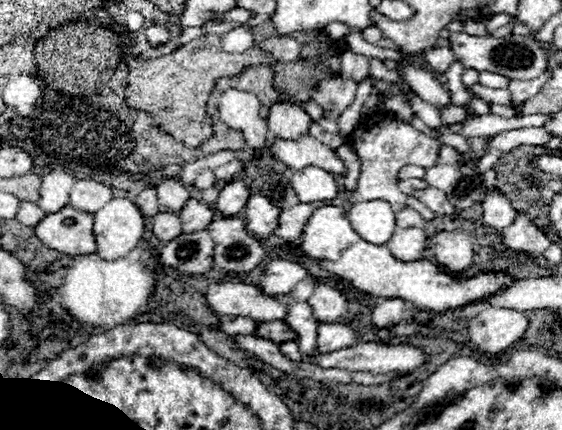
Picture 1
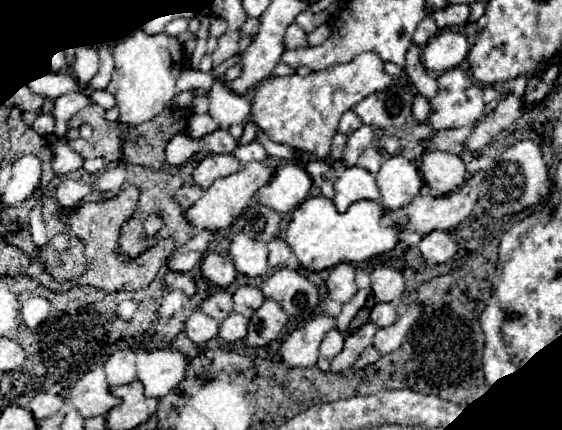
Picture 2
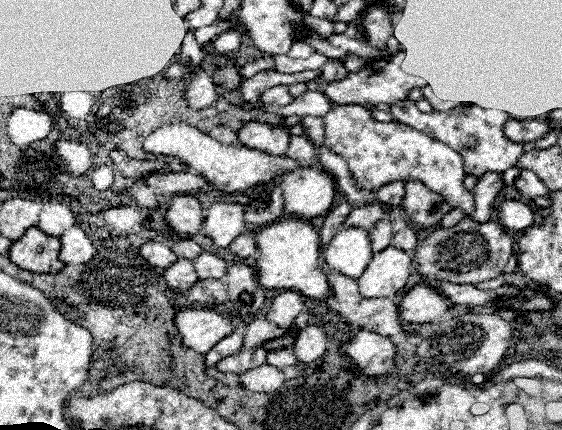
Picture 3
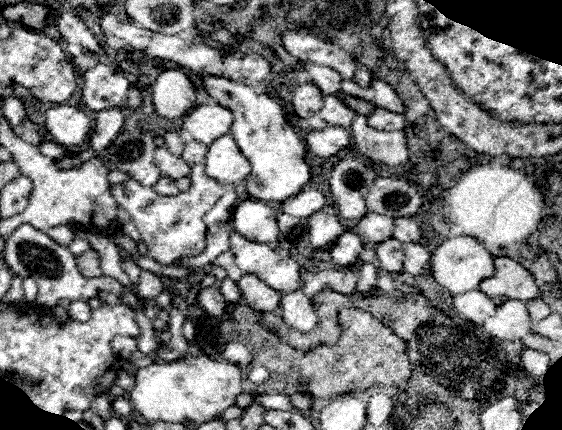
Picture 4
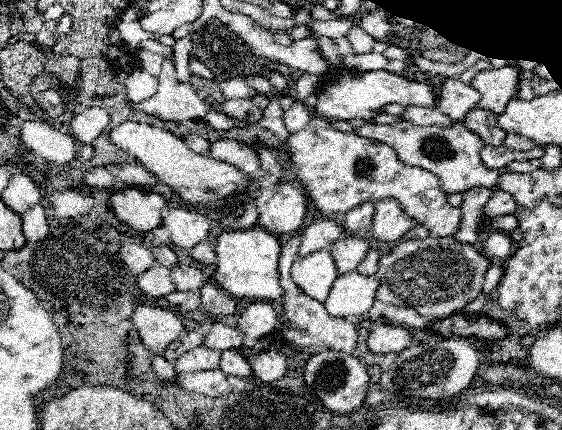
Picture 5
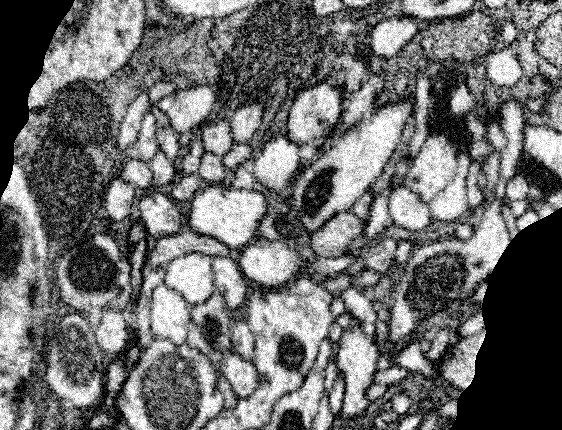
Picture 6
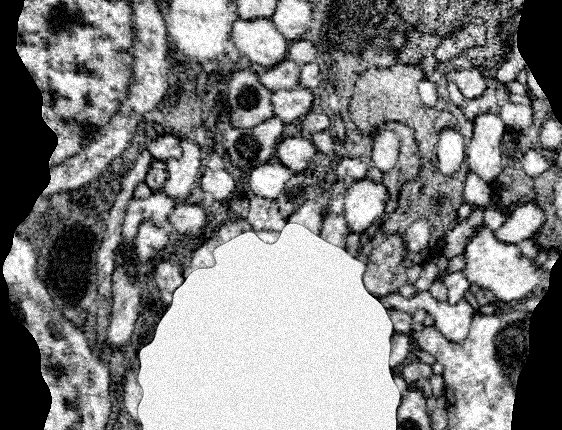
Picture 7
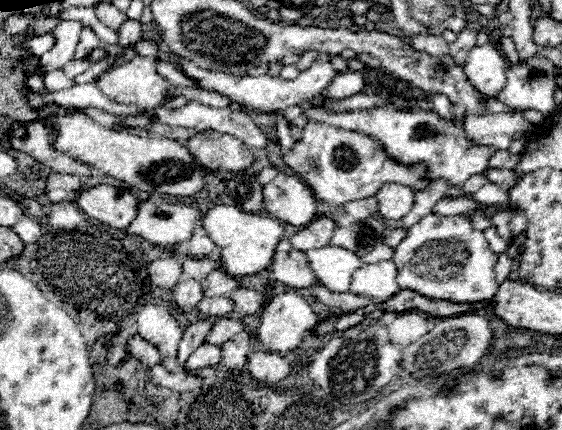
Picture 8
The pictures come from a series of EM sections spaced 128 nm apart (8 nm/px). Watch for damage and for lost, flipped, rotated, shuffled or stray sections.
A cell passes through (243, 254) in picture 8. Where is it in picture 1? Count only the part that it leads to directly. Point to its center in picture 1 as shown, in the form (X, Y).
(331, 240)

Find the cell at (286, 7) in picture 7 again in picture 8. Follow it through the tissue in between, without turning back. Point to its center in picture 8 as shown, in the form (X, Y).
(7, 213)

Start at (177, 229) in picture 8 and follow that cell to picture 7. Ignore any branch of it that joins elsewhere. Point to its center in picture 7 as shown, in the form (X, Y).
(267, 180)

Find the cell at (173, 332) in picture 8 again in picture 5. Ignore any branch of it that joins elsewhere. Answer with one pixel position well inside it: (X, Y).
(158, 328)

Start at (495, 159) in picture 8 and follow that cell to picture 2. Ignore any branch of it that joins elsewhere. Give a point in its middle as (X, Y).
(420, 79)

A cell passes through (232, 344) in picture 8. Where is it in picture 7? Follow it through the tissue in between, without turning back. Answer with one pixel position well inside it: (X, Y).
(149, 240)

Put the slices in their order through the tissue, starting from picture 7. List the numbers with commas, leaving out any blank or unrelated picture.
7, 1, 4, 2, 3, 5, 6, 8

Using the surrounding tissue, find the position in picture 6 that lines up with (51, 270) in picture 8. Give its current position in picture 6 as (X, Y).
(288, 5)

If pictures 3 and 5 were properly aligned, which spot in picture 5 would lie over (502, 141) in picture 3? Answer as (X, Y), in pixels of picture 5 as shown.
(484, 163)

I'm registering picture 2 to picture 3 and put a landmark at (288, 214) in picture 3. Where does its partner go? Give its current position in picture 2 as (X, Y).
(285, 214)

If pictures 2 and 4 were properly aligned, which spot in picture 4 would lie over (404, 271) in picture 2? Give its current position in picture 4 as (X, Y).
(289, 80)

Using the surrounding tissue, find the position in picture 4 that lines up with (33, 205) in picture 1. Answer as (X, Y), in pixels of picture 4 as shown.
(523, 312)

